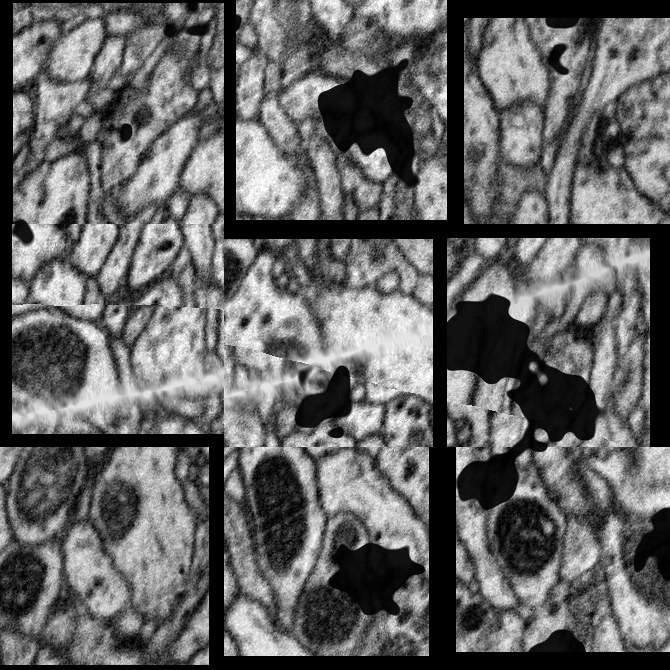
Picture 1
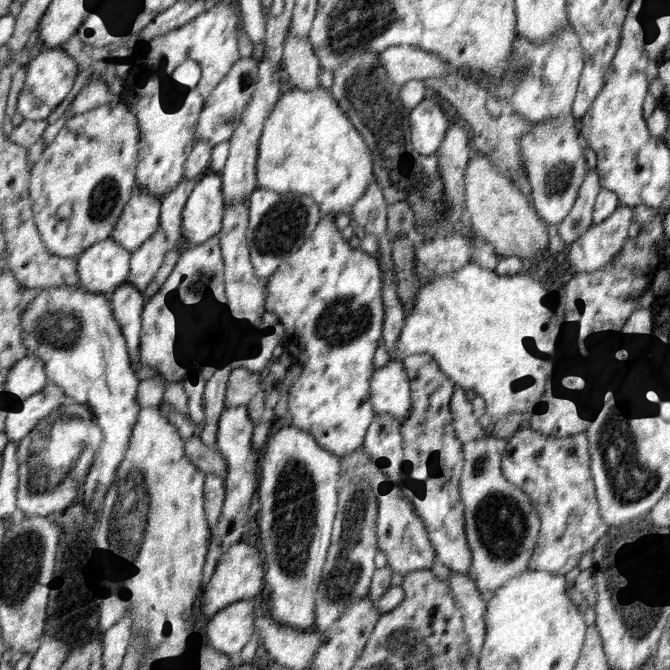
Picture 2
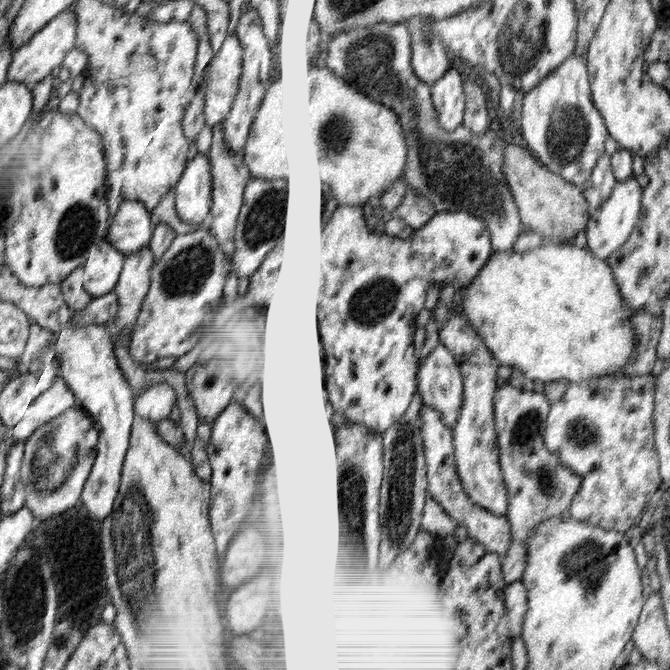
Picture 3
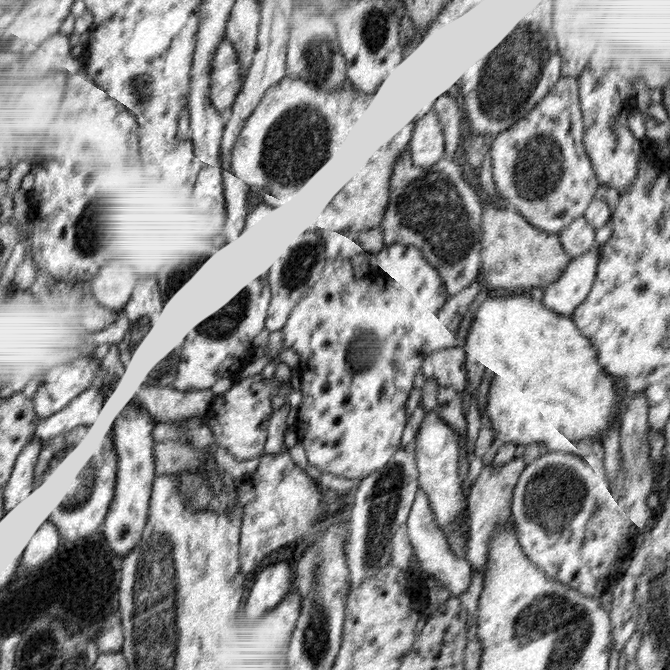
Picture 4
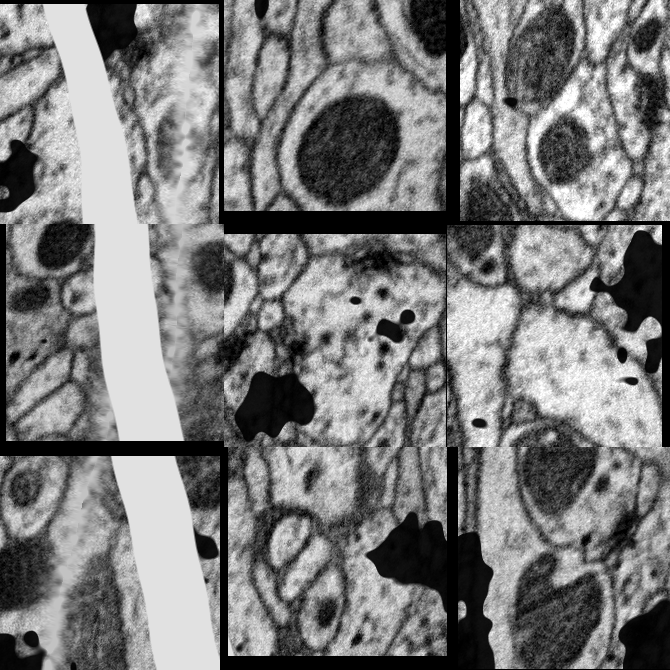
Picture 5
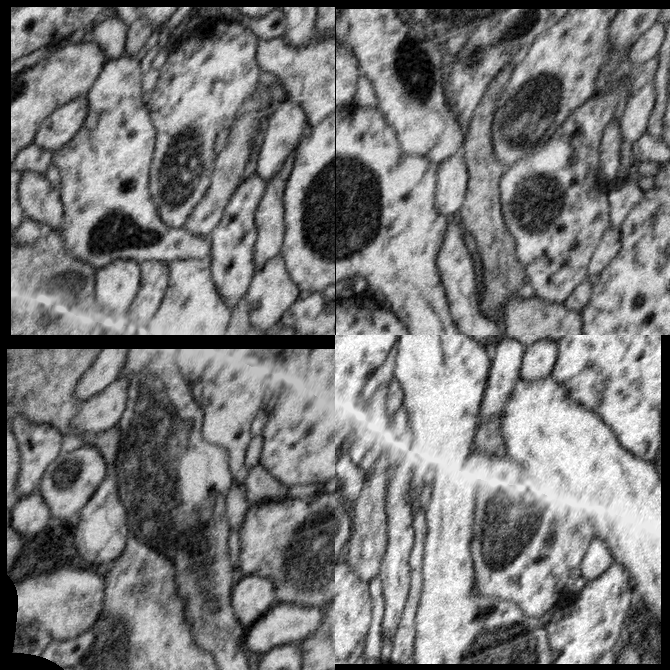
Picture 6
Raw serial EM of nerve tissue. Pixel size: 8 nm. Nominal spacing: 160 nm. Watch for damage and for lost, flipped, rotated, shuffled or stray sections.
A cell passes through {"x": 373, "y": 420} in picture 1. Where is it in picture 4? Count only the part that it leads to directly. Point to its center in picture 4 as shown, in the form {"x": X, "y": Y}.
{"x": 437, "y": 446}

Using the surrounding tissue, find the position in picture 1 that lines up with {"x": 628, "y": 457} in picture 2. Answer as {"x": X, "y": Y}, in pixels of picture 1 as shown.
{"x": 641, "y": 454}

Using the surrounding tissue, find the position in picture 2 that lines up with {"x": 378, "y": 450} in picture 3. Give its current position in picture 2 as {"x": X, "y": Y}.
{"x": 331, "y": 475}

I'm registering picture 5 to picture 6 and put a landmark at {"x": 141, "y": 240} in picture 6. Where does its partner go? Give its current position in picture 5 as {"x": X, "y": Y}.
{"x": 155, "y": 234}

